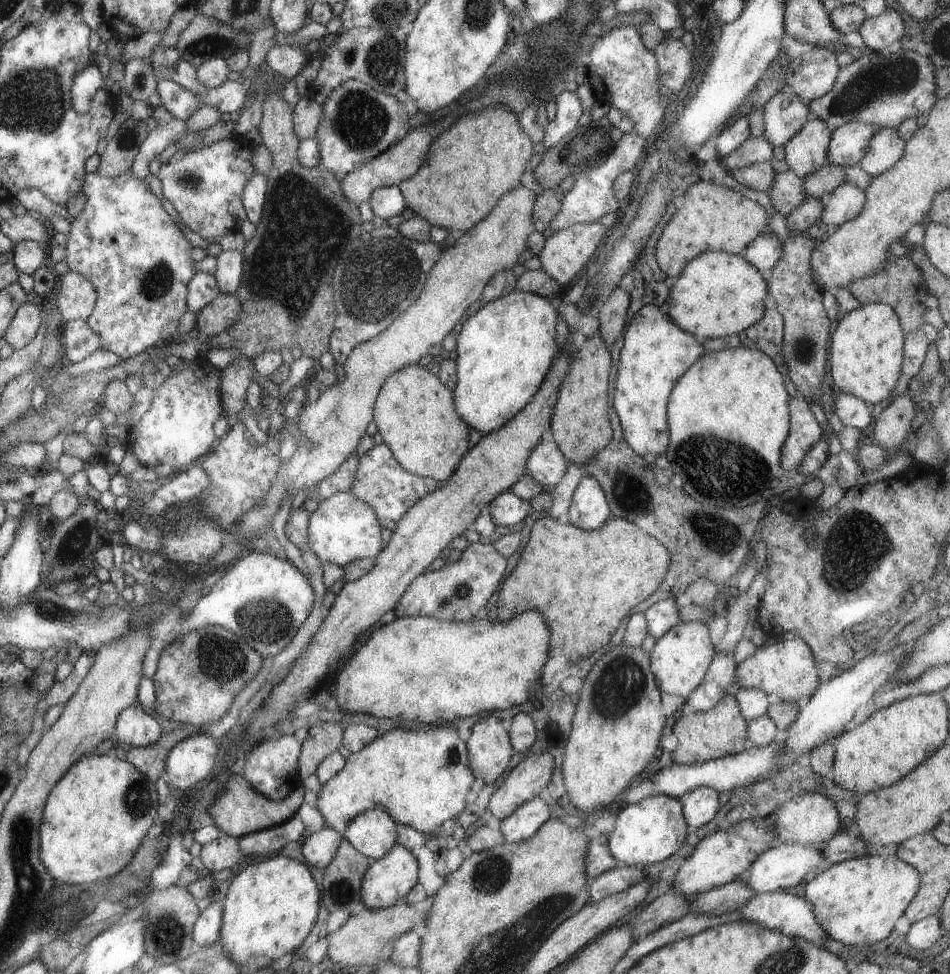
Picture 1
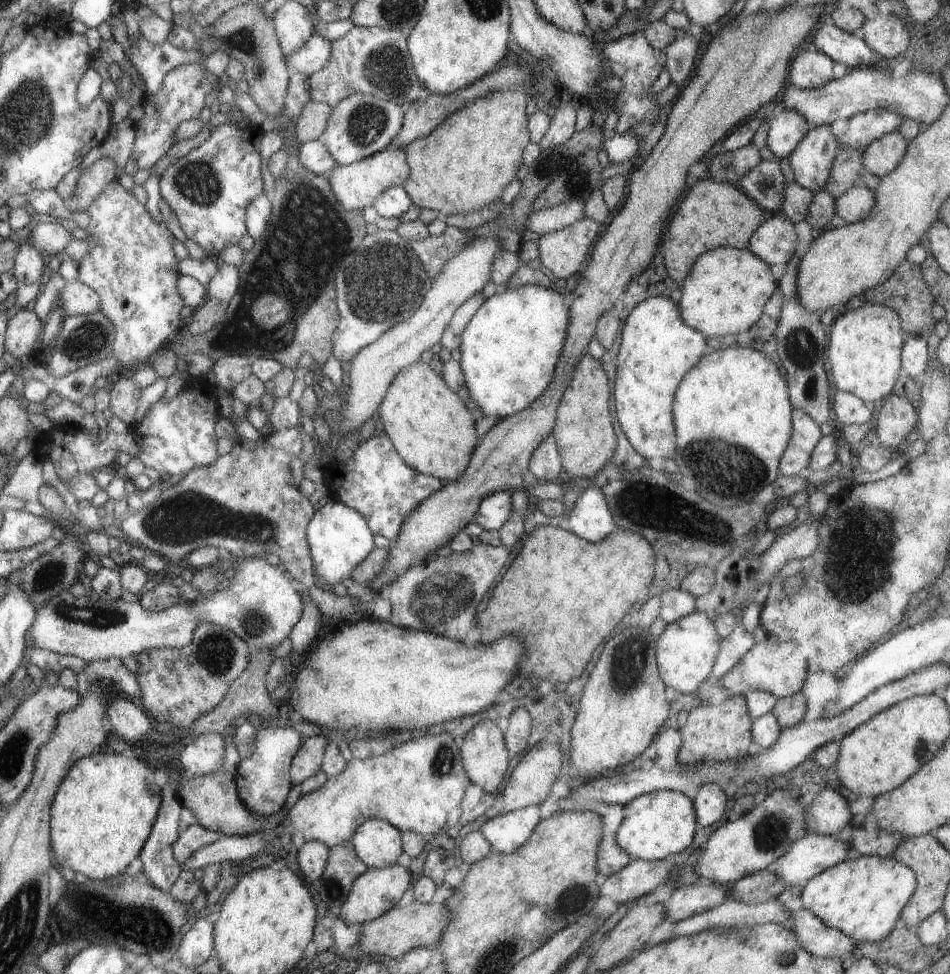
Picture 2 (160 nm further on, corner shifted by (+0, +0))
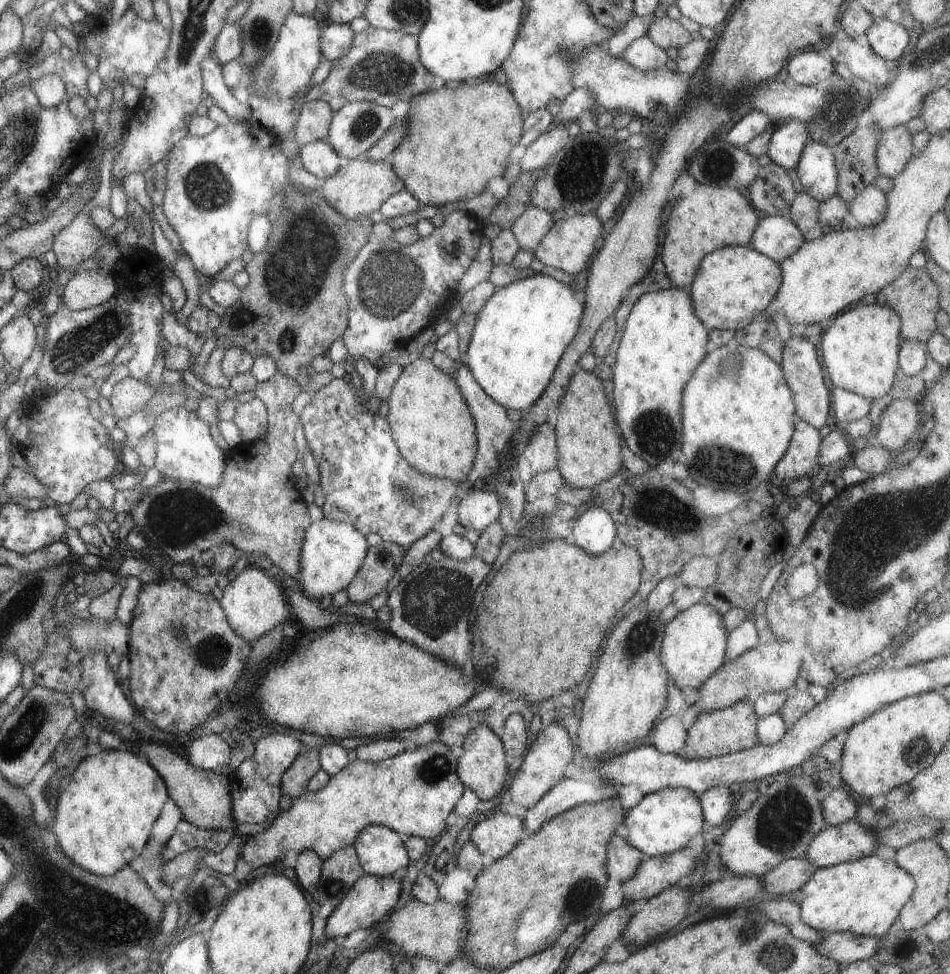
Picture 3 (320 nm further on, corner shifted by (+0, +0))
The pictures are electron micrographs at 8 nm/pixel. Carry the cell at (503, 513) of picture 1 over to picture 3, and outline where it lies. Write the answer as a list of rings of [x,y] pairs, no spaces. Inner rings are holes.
[[[475,485],[460,497],[457,522],[469,530],[481,532],[498,518],[499,501],[493,491]]]

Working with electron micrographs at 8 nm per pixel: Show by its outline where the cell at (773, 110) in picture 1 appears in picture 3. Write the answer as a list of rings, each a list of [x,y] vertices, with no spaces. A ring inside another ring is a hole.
[[[796,119],[780,122],[769,139],[765,156],[786,171],[794,169],[808,141],[804,122]]]

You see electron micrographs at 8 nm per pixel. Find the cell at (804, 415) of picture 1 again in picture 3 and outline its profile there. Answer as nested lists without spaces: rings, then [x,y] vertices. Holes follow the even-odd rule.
[[[796,419],[784,455],[771,472],[772,480],[783,484],[797,478],[810,477],[817,471],[816,458],[821,442],[819,431],[809,423]]]

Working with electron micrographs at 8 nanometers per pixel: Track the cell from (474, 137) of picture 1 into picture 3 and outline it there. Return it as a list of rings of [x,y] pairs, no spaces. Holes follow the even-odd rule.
[[[485,77],[477,86],[459,84],[455,90],[443,86],[433,92],[429,90],[425,94],[417,94],[417,98],[411,98],[407,106],[409,126],[403,140],[391,152],[393,160],[390,165],[401,180],[403,189],[416,198],[421,206],[441,207],[447,202],[455,203],[485,190],[493,177],[503,176],[507,167],[506,158],[519,140],[522,127],[521,110],[505,85]]]

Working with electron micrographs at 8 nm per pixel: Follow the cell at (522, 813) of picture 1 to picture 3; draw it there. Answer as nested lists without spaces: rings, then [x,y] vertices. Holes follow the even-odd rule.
[[[495,810],[491,816],[475,824],[469,841],[481,854],[497,860],[503,858],[524,837],[521,818]]]

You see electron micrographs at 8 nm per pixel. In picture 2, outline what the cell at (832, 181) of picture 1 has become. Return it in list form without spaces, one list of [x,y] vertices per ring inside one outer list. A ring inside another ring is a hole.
[[[839,147],[824,189],[836,199],[854,185],[862,168],[862,152],[853,147]]]

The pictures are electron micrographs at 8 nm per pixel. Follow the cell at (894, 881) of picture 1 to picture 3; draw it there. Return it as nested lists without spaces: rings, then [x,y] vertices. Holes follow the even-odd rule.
[[[872,854],[819,867],[800,888],[800,919],[803,924],[825,934],[850,932],[879,938],[894,924],[899,909],[909,900],[913,889],[913,878],[902,868]]]

